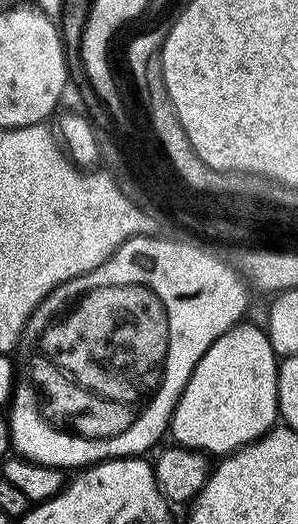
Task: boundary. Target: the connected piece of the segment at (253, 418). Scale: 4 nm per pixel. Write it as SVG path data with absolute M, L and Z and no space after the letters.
M238 324L231 327L219 340L207 348L205 355L193 370L193 375L185 385L177 406L173 409L171 438L178 446L204 452L206 455L224 456L246 446L254 438L262 438L274 429L279 418L277 409L277 367L278 355L273 353L273 345L269 342L268 333L257 326Z

